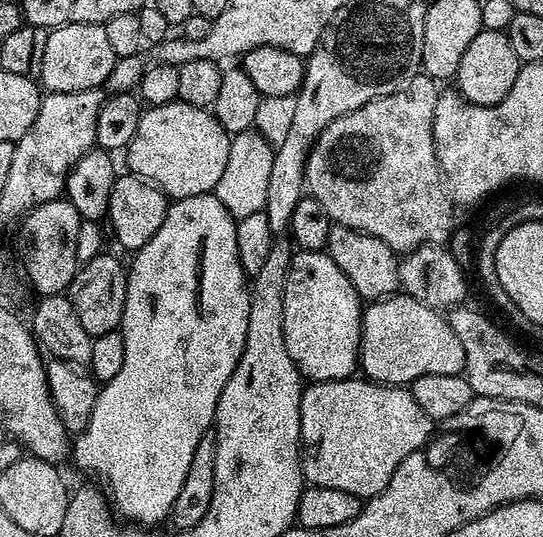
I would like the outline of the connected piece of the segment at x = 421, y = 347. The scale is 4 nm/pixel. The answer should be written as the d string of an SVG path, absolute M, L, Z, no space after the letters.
M403 294L371 301L360 321L360 359L358 368L377 384L411 386L422 374L454 374L464 371L464 351L458 334L437 309Z

